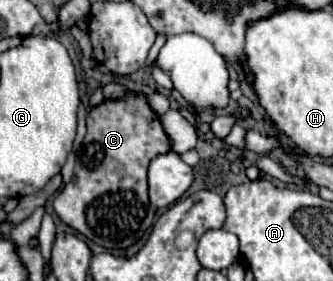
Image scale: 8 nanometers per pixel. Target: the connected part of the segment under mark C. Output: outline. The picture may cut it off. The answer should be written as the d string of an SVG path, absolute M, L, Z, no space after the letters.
M128 91L120 99L106 99L92 111L88 111L88 133L84 137L84 145L78 151L78 161L76 161L76 171L74 171L74 181L62 187L62 191L54 199L54 211L56 215L94 241L96 245L112 251L112 249L126 249L132 247L154 223L156 209L150 207L148 201L148 183L146 183L146 171L150 161L156 155L168 153L170 151L170 137L166 135L160 117L152 111L148 103L146 93L134 93Z

